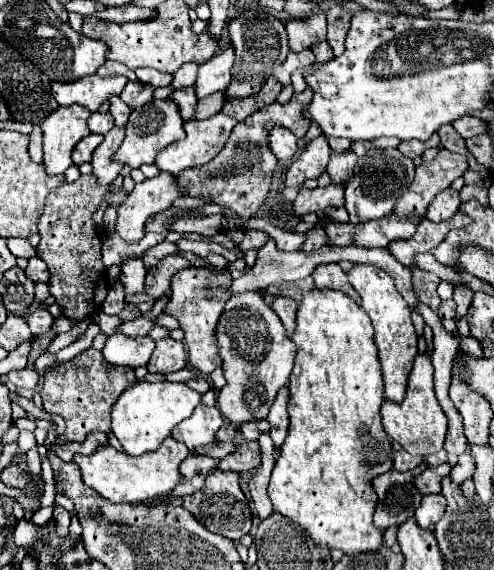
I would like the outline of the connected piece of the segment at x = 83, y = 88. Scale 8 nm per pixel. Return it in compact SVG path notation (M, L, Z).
M98 74L78 78L74 82L52 82L52 94L54 100L60 106L70 106L70 104L82 104L90 112L96 112L102 102L108 100L112 94L120 94L124 86L128 84L128 78L122 76L110 76L102 78Z

